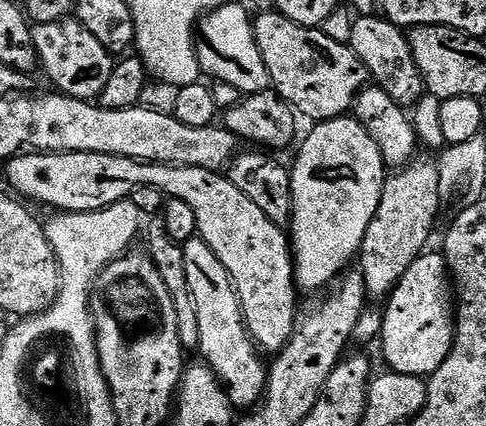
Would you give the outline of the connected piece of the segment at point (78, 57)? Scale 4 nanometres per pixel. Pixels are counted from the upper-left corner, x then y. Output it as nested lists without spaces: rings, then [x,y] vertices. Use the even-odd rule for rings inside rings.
[[[76,17],[65,18],[55,24],[39,24],[32,27],[35,50],[40,69],[54,82],[56,89],[62,94],[78,98],[84,102],[100,99],[107,80],[111,80],[111,72],[115,65],[114,55],[110,54],[99,40]]]

